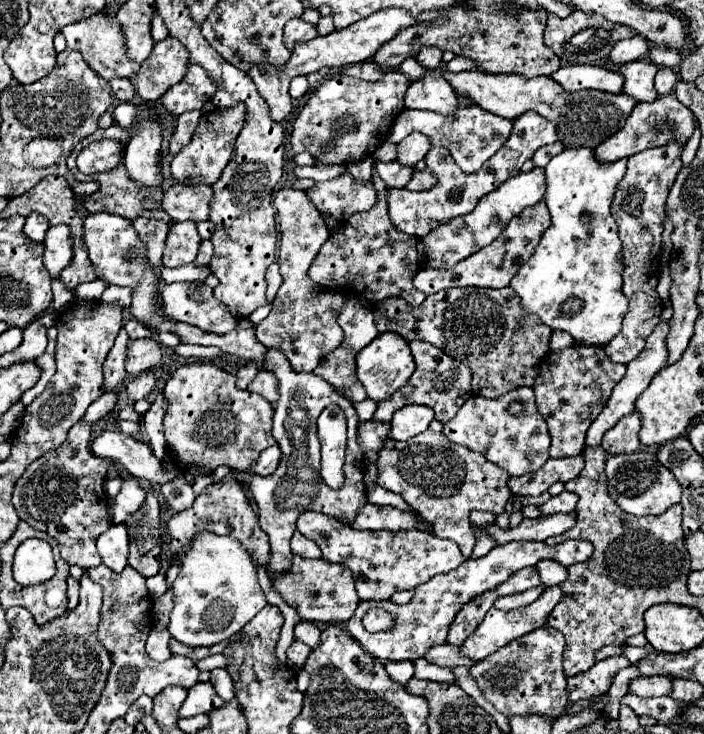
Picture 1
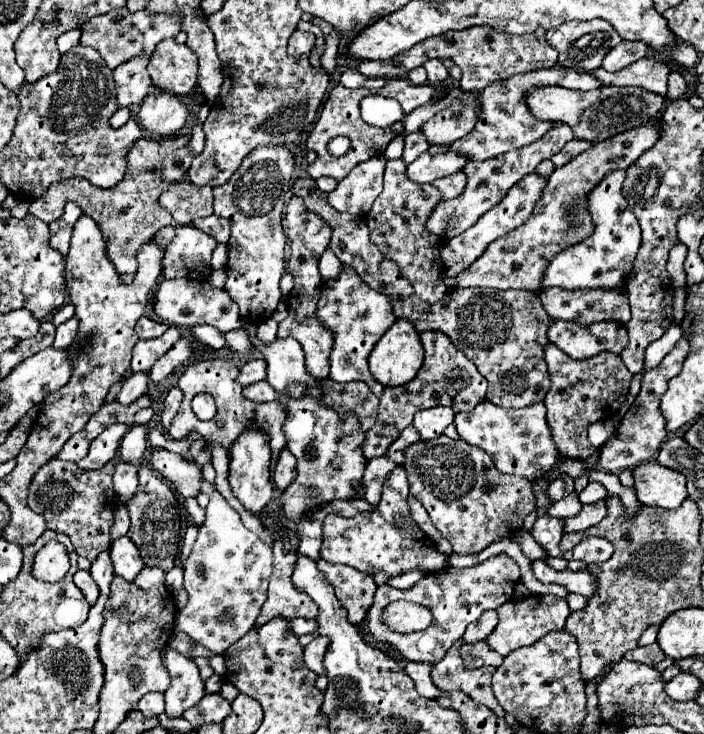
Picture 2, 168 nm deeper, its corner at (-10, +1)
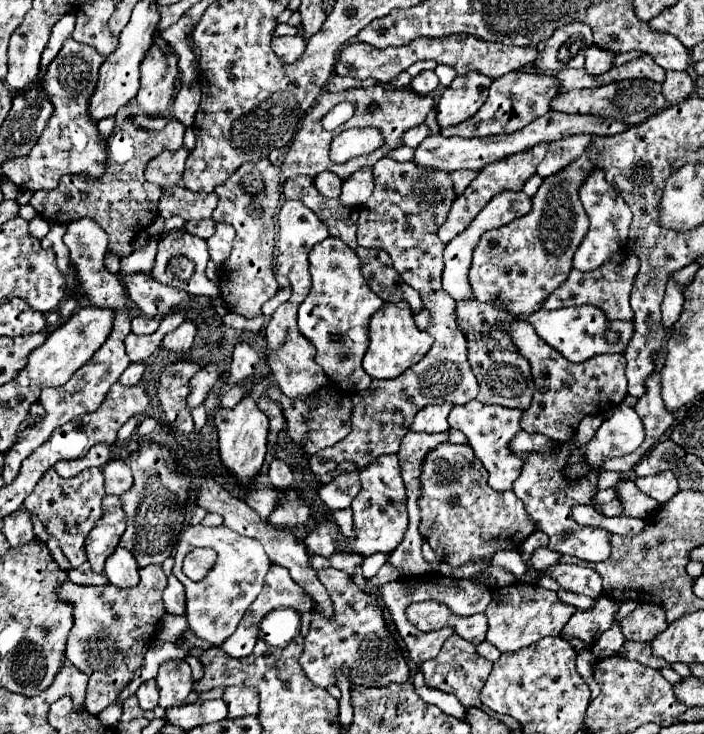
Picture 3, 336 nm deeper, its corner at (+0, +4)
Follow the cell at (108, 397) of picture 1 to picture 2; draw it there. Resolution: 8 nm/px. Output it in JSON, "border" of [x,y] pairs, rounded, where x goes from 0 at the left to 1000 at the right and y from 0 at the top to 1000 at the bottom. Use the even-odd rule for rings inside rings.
{"border":[[[195,507],[195,510],[186,510],[175,518],[172,523],[172,531],[166,537],[166,548],[169,550],[186,550],[192,548],[200,537],[209,534],[209,520],[212,520],[212,512],[203,510],[203,507]]]}

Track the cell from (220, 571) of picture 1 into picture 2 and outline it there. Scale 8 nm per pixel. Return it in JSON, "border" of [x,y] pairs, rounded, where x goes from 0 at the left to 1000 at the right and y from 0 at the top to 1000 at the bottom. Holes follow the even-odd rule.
{"border":[[[288,657],[288,668],[300,676],[297,689],[291,692],[294,708],[283,717],[283,730],[260,771],[268,820],[254,831],[249,853],[300,888],[317,891],[359,856],[368,831],[379,817],[379,796],[388,779],[388,749],[345,717],[339,700],[303,659]],[[283,768],[291,771],[288,785],[280,779]]]}

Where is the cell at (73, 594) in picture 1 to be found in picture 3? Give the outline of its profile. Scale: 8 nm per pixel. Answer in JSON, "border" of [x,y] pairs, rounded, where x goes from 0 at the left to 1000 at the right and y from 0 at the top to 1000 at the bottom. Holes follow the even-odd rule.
{"border":[[[118,767],[115,772],[95,778],[95,783],[98,783],[98,792],[104,792],[107,797],[149,797],[149,794],[155,794],[149,783],[132,781],[126,767]]]}

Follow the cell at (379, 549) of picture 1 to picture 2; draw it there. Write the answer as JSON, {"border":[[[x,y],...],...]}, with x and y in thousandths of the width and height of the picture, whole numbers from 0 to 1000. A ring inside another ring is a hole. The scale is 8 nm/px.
{"border":[[[561,635],[550,646],[544,659],[538,692],[527,695],[527,700],[507,700],[501,706],[487,706],[479,700],[467,700],[459,717],[459,744],[456,760],[470,768],[493,768],[513,779],[533,779],[533,796],[547,796],[555,785],[578,779],[584,774],[598,774],[601,779],[621,779],[635,771],[638,757],[626,755],[618,741],[595,722],[589,708],[581,700],[578,689],[581,659],[572,635]]]}

